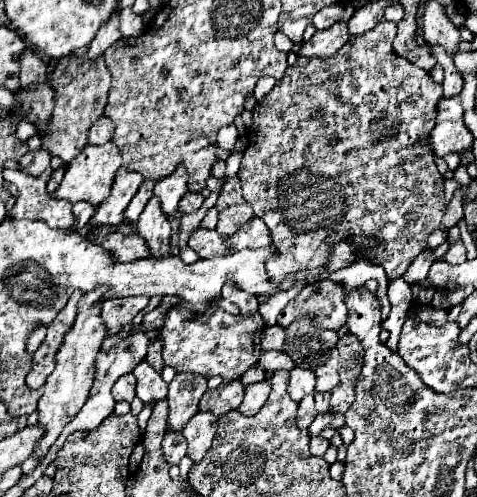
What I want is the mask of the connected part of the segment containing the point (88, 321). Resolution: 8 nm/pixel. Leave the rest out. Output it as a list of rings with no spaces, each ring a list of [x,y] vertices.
[[[93,289],[91,293],[83,293],[83,297],[79,301],[79,315],[75,319],[75,325],[65,335],[63,345],[61,345],[61,349],[59,349],[59,353],[55,357],[55,363],[57,363],[55,371],[45,381],[45,393],[41,395],[39,407],[37,407],[39,427],[45,433],[37,441],[35,453],[31,455],[37,461],[57,441],[57,437],[63,431],[63,427],[67,425],[67,421],[71,421],[73,413],[83,407],[83,401],[89,395],[91,381],[95,377],[95,357],[97,357],[97,353],[101,349],[101,343],[105,339],[105,327],[103,327],[103,321],[99,317],[99,307],[95,307],[95,303],[101,301],[101,295],[103,295],[103,289]]]

